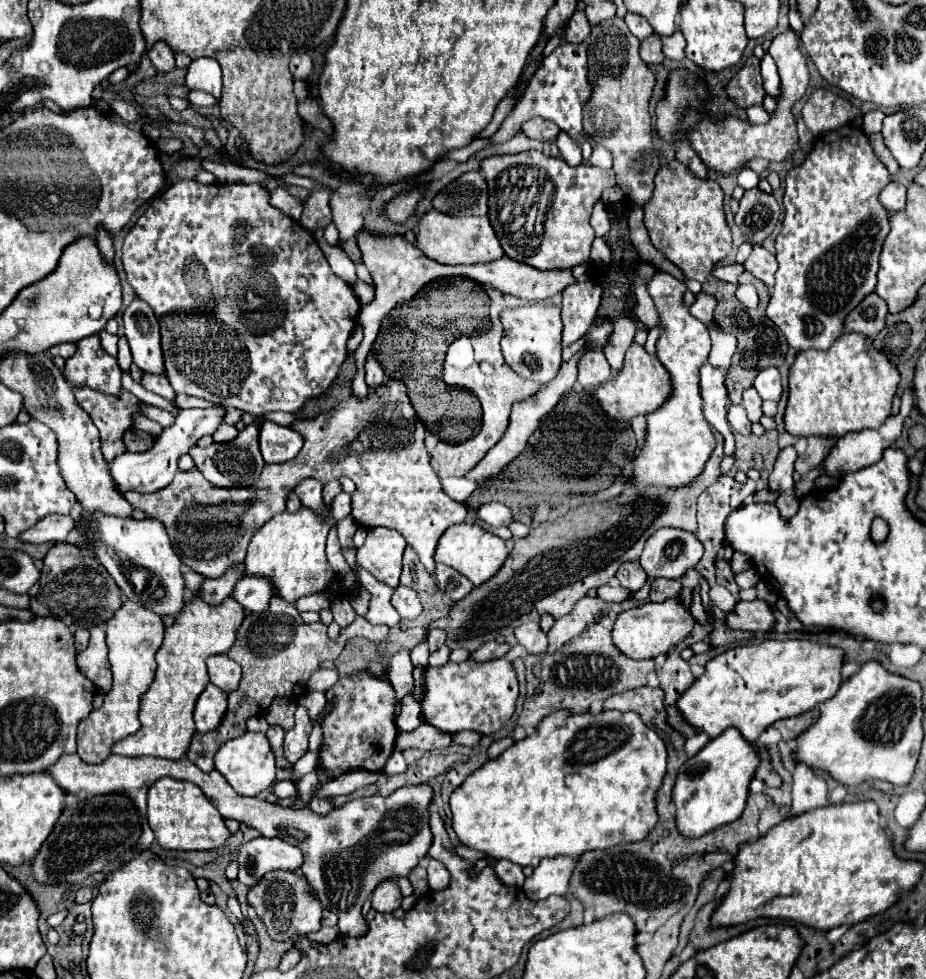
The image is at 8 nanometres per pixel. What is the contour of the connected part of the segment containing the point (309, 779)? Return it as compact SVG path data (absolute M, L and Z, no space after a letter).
M310 772L310 774L306 774L300 782L298 782L298 792L302 794L300 796L300 802L296 802L292 808L294 810L300 810L300 808L306 808L308 804L310 804L310 800L312 800L312 792L318 788L318 776L316 776L316 772Z

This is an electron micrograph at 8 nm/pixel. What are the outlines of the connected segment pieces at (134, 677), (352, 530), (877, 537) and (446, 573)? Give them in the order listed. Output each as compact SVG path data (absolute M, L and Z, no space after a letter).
M130 600L108 620L106 624L106 644L108 658L112 664L114 682L110 692L104 696L104 704L98 710L92 710L86 720L78 726L78 756L88 764L100 764L112 754L112 746L126 736L132 736L142 728L138 718L140 700L154 682L156 674L156 652L164 640L162 618L140 604Z
M346 516L344 520L338 522L338 538L340 538L342 548L352 546L352 536L356 534L356 530L358 530L358 522L352 516Z
M874 518L874 522L872 522L872 540L876 542L876 544L882 544L886 538L888 538L888 532L890 532L890 528L888 528L888 522L886 520L882 520L882 518Z
M436 564L436 582L438 582L438 588L442 590L442 594L452 602L462 600L474 588L474 584L470 584L470 580L466 580L466 576L462 576L458 570L454 570L446 564Z

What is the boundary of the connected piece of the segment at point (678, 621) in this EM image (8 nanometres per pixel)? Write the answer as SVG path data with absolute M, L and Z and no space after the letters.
M666 600L660 604L648 602L638 608L630 608L622 612L616 618L614 630L612 630L612 640L614 646L630 660L650 660L656 658L658 654L668 654L678 642L682 642L694 626L694 618L680 604L680 600Z

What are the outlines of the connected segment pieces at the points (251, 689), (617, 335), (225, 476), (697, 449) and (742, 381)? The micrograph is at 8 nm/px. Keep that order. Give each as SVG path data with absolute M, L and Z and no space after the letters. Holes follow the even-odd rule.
M274 598L262 614L248 612L246 620L242 622L242 628L238 628L238 640L234 642L234 648L230 648L228 652L228 656L242 666L240 686L234 694L228 694L228 712L226 712L226 720L222 722L222 728L218 728L218 732L208 732L206 736L194 734L186 754L188 760L194 762L202 772L214 770L214 764L212 764L214 754L222 744L246 732L246 720L250 716L262 714L276 696L298 700L306 692L310 674L320 668L320 662L336 660L352 638L362 636L372 642L382 642L386 634L388 634L388 626L374 626L366 618L358 616L352 622L352 626L340 630L340 636L332 640L322 622L314 622L314 624L302 622L296 608L282 598Z
M618 316L612 320L612 324L614 324L614 330L606 338L602 352L612 366L612 374L616 374L622 368L622 360L628 346L634 342L634 332L630 332L630 318Z
M268 412L262 418L258 418L256 422L244 426L244 430L240 430L240 434L236 436L236 440L232 442L224 442L224 444L210 444L208 448L200 448L194 446L190 448L190 456L196 464L196 468L204 474L204 478L214 484L214 486L222 486L222 488L234 488L234 486L250 486L256 484L264 460L260 456L260 444L258 444L258 436L260 436L260 426L262 422L274 422L274 424L290 424L294 420L294 414L286 414L286 412Z
M656 272L654 278L648 284L648 292L660 312L660 326L662 336L656 344L656 356L666 366L672 378L674 392L670 400L658 408L658 412L652 412L648 420L648 436L646 436L646 448L636 450L636 456L632 460L632 484L636 486L648 486L648 484L662 484L662 486L682 486L694 480L698 472L702 472L706 460L710 458L714 450L714 430L710 424L706 424L702 416L702 398L698 392L698 370L708 360L710 352L710 338L706 326L692 318L688 308L682 304L682 294L686 286L672 278L666 272Z
M744 272L740 278L738 278L738 284L728 284L728 282L722 282L718 278L708 278L704 284L702 284L702 290L716 296L718 298L718 308L714 310L714 322L728 334L734 334L736 340L738 340L738 348L736 348L736 354L734 354L734 360L732 360L732 366L728 368L726 376L726 388L728 388L728 396L730 396L730 402L732 404L742 404L742 392L746 388L752 386L754 382L754 376L758 374L758 368L764 368L764 366L772 366L772 360L778 360L780 366L784 364L784 358L786 358L786 352L788 352L788 342L786 338L782 336L782 332L778 328L774 328L774 324L770 324L770 320L766 318L766 306L768 306L768 300L770 300L770 292L768 288L754 276L750 276L750 272ZM746 282L752 282L758 290L758 296L760 296L760 304L756 310L748 310L744 308L738 298L734 296L736 292L736 286L738 284L746 284Z

